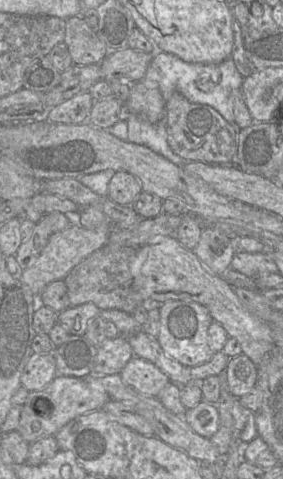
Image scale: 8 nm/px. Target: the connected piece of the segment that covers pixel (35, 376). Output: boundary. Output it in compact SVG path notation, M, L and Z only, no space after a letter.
M33 353L23 370L20 382L29 392L42 390L56 375L56 360L52 353Z

